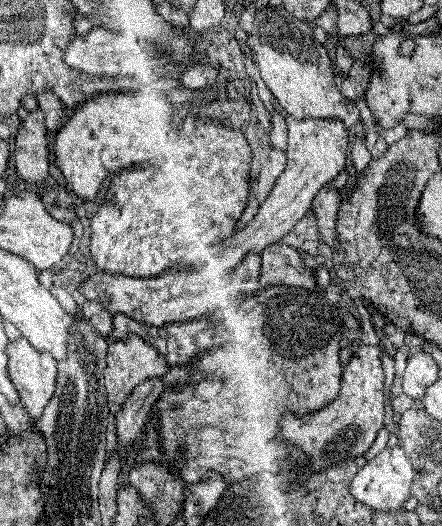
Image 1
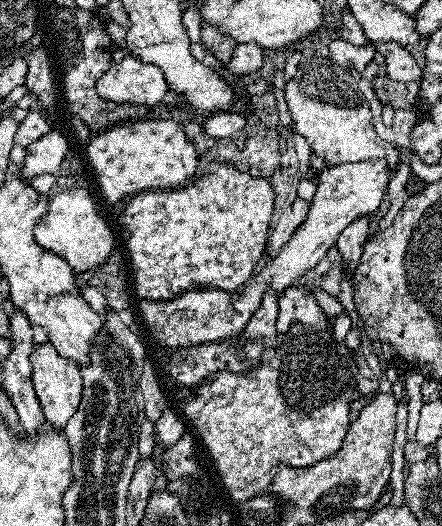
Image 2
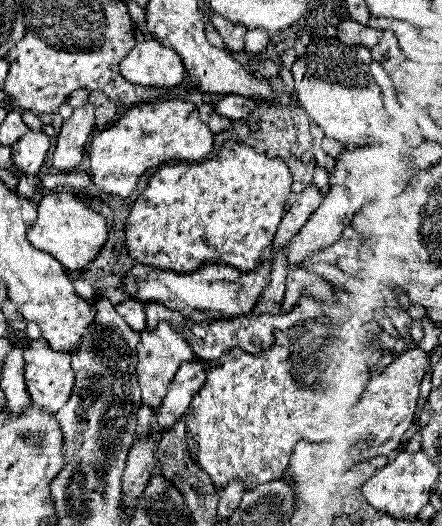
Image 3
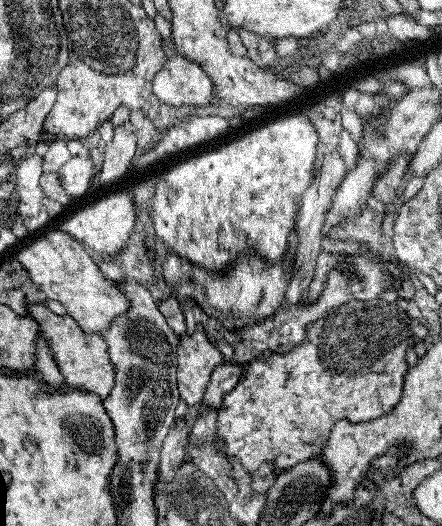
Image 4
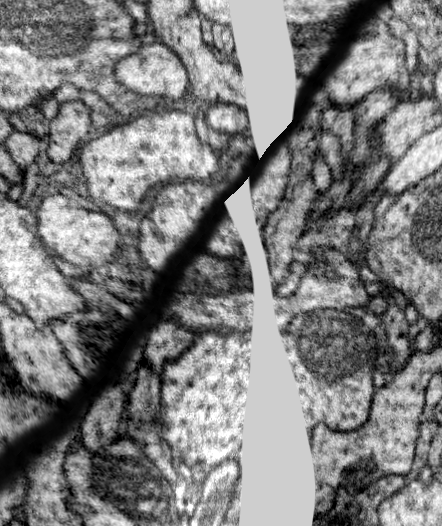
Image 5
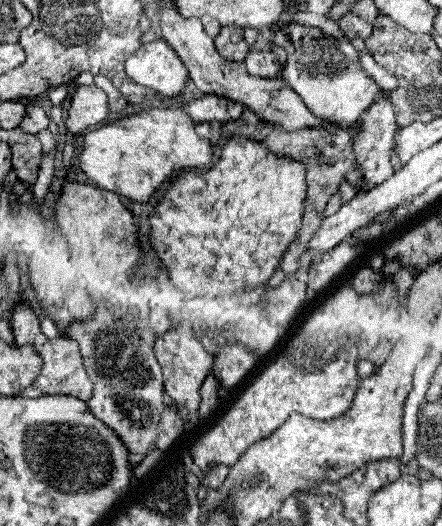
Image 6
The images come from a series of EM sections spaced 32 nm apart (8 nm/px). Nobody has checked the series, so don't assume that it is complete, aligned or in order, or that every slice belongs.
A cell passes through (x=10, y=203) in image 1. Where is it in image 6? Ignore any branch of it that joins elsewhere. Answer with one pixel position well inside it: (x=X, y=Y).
(x=102, y=230)

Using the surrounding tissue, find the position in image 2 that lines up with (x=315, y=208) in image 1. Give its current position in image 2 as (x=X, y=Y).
(x=339, y=247)

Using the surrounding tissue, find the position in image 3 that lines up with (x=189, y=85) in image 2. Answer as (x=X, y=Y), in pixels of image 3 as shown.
(x=205, y=68)

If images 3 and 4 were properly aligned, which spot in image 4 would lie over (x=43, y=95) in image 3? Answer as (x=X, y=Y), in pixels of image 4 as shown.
(x=87, y=122)

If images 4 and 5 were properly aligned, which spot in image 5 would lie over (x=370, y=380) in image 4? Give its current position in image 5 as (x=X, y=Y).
(x=343, y=391)

